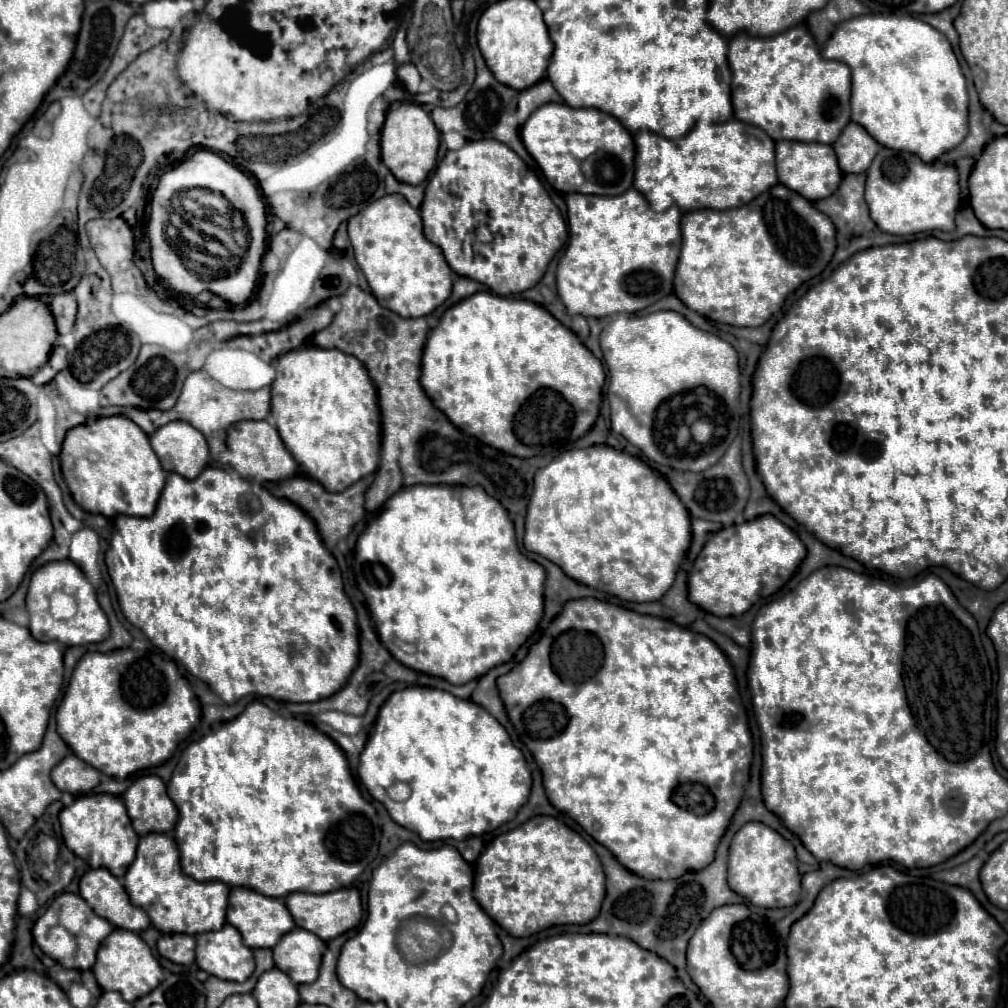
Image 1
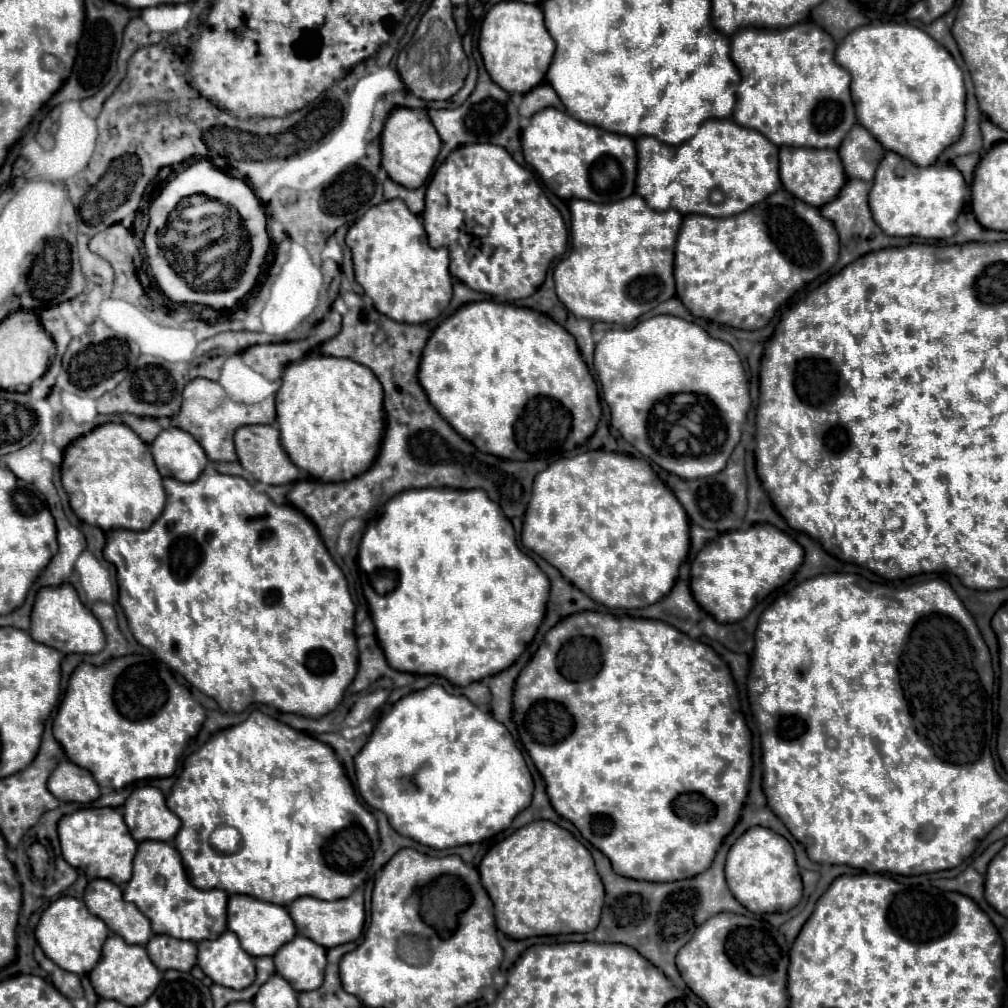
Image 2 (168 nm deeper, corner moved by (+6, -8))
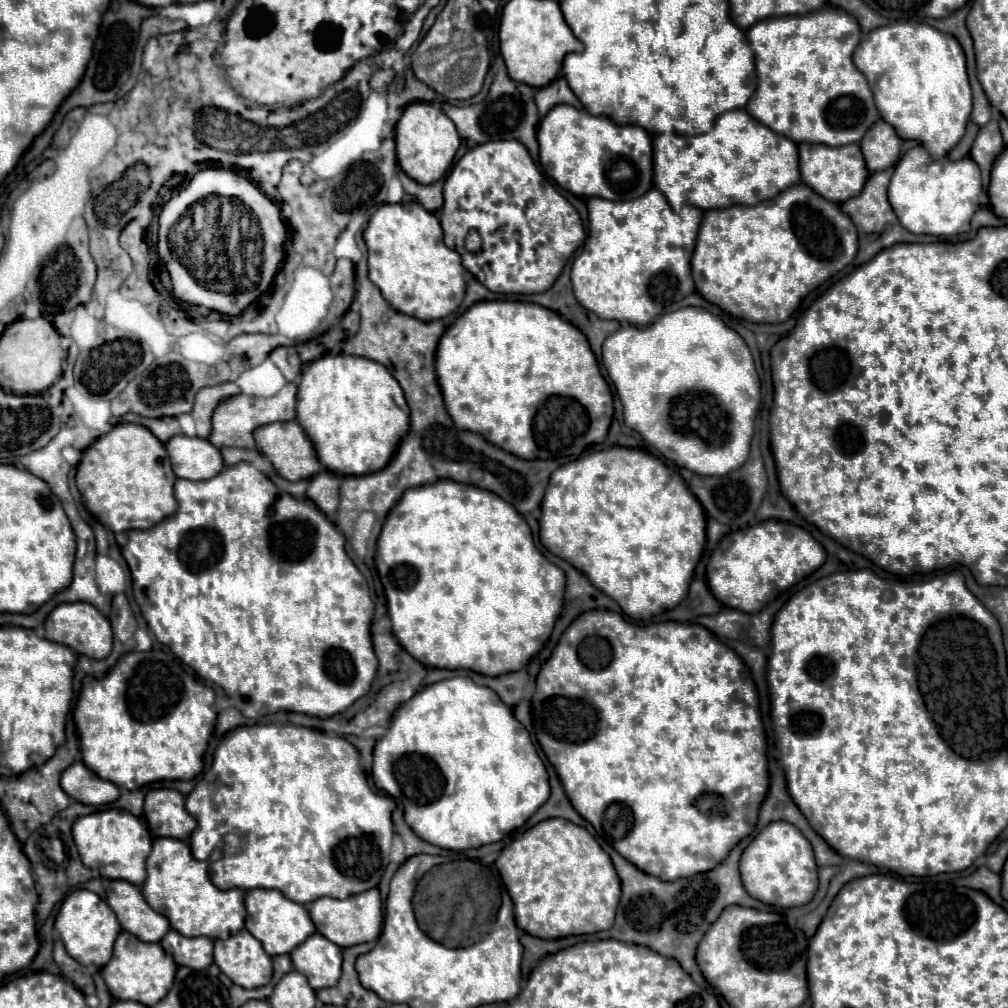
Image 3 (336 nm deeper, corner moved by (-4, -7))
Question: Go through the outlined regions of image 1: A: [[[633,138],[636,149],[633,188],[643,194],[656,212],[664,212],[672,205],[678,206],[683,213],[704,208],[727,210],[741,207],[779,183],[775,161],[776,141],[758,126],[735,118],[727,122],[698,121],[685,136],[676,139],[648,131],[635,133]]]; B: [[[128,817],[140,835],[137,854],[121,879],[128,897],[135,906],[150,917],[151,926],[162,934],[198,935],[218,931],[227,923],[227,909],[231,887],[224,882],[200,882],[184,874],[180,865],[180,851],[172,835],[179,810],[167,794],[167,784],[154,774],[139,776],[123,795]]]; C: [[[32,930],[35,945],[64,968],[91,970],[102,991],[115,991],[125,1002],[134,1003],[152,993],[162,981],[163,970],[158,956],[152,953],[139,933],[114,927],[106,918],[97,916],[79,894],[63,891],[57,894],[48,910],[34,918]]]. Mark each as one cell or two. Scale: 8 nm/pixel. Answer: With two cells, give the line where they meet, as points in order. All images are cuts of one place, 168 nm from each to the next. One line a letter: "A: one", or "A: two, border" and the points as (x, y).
A: one
B: two, border (171, 834), (168, 832), (151, 832), (145, 833), (140, 837)
C: two, border (114, 927), (100, 943), (91, 969)

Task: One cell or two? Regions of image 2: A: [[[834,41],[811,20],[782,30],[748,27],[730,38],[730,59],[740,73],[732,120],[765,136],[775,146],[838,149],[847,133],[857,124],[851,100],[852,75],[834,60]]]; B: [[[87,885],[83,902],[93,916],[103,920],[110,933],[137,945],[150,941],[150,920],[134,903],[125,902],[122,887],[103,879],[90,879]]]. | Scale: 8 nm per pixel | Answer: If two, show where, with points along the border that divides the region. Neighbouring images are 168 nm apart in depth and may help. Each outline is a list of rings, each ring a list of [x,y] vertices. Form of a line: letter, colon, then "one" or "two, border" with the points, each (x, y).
A: one
B: one

